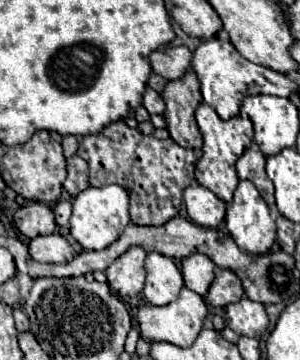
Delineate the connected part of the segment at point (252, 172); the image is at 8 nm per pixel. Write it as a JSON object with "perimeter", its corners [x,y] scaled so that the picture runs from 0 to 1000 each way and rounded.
{"perimeter":[[[837,406],[810,422],[810,433],[790,444],[790,483],[797,483],[797,500],[837,500],[857,517],[857,528],[870,533],[897,578],[917,572],[910,506],[883,483],[883,433],[870,428],[863,411]]]}

